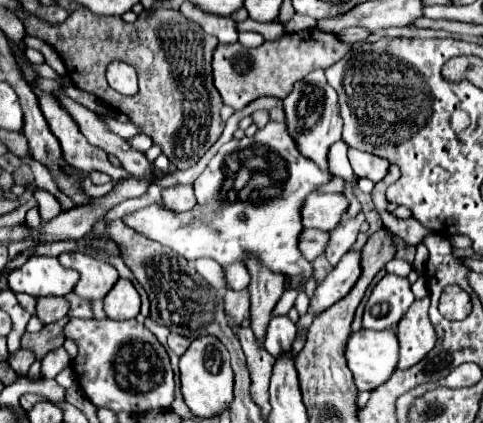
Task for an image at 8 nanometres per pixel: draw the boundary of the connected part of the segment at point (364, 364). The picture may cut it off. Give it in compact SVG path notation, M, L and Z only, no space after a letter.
M393 330L351 332L345 344L345 360L359 390L375 390L395 370L399 342Z

